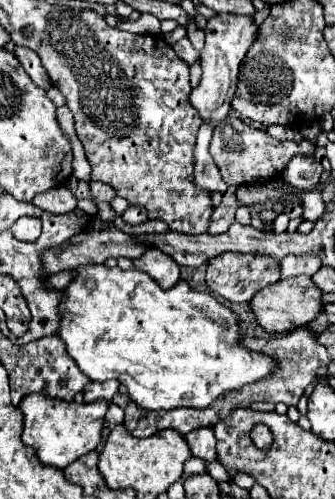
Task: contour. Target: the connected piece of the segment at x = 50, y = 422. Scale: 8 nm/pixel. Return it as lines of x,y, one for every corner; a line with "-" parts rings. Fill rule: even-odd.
30,393
22,399
20,409
24,413
24,431
22,441
24,445
34,447
38,459
48,467
64,469
78,457
90,453
102,443
100,431
104,427
104,415
108,411
108,401
94,401
94,403
66,403
42,393

